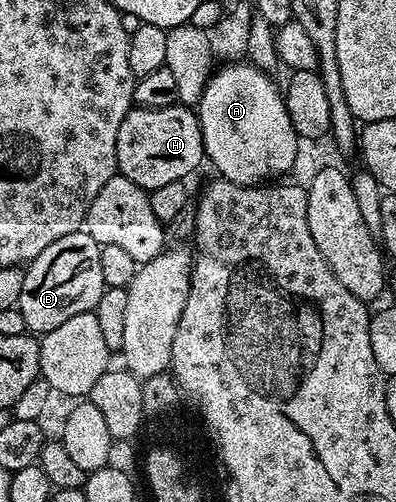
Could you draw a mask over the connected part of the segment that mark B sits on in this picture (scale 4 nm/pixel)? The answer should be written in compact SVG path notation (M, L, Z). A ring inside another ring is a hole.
M82 229L67 233L67 237L59 237L59 241L47 245L47 249L24 268L23 293L19 293L16 306L23 313L23 321L30 332L59 329L59 325L70 317L79 317L79 313L97 308L99 297L103 297L106 288L103 268L99 266L101 248L88 230Z

